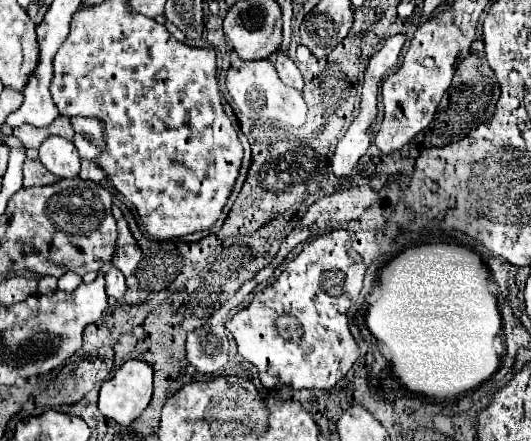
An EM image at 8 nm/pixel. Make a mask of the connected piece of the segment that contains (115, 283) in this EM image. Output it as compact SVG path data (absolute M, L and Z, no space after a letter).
M109 266L109 268L105 270L105 282L107 282L107 286L105 286L107 296L121 298L121 296L125 294L125 290L127 290L127 286L125 286L125 276L123 276L115 266Z

